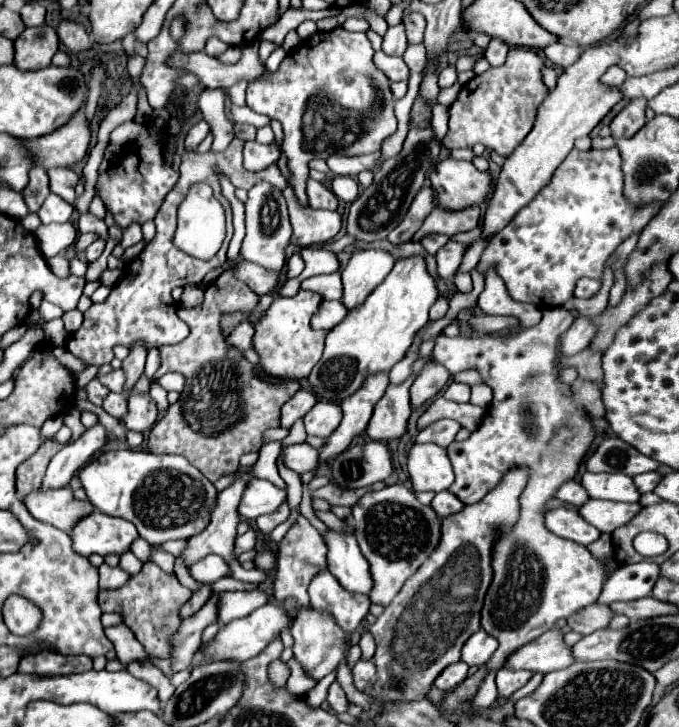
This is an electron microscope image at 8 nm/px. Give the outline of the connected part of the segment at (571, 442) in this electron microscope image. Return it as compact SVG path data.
M560 305L544 309L542 321L536 327L520 329L518 333L436 337L432 355L438 363L448 367L452 375L476 369L494 391L494 399L482 425L466 441L454 441L448 447L456 477L448 491L462 503L470 505L496 487L504 471L512 465L530 467L530 481L520 497L520 521L512 531L504 533L494 547L494 581L482 607L482 629L494 635L500 641L500 647L478 673L470 675L460 683L460 687L446 693L442 703L444 711L454 711L462 701L470 699L478 691L486 671L500 669L510 651L552 629L560 617L568 617L592 605L606 581L606 569L602 563L586 547L548 533L542 513L544 503L554 497L556 489L564 481L574 479L578 463L584 459L586 449L596 435L590 419L584 417L570 399L568 385L558 381L556 365L560 357L556 339L572 325L572 321L574 313Z

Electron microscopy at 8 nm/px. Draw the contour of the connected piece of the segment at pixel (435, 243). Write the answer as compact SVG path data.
M426 235L420 243L422 243L422 247L424 247L430 255L436 255L438 247L442 247L446 241L448 241L446 235Z

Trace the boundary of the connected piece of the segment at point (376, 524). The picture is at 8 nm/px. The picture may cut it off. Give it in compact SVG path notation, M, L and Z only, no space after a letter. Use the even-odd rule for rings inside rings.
M388 485L382 491L364 493L352 505L352 517L354 535L362 555L370 563L370 577L374 581L370 599L372 603L386 607L398 595L404 581L428 559L428 555L438 545L440 519L404 485Z

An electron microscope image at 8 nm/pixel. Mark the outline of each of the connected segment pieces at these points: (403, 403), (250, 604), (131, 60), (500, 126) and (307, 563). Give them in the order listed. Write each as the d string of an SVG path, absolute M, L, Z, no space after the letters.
M414 375L398 385L388 385L386 395L376 403L372 419L368 423L368 435L376 441L398 439L406 431L410 417L410 385Z
M222 591L218 597L218 621L222 625L250 615L254 609L266 605L270 597L264 591Z
M128 55L128 71L130 71L130 77L140 77L142 73L142 67L144 67L144 57L138 57L138 55Z
M510 49L502 67L490 67L486 73L476 75L466 83L458 99L448 107L448 133L442 141L444 147L448 151L472 149L472 145L482 143L498 155L508 157L530 133L536 111L550 93L542 81L542 67L544 61L538 53L528 49Z
M298 517L294 525L288 529L284 539L280 541L280 551L278 551L278 561L276 561L276 575L274 575L273 597L280 602L292 597L298 607L308 605L308 583L310 579L326 567L326 543L322 535L310 525L308 519Z

